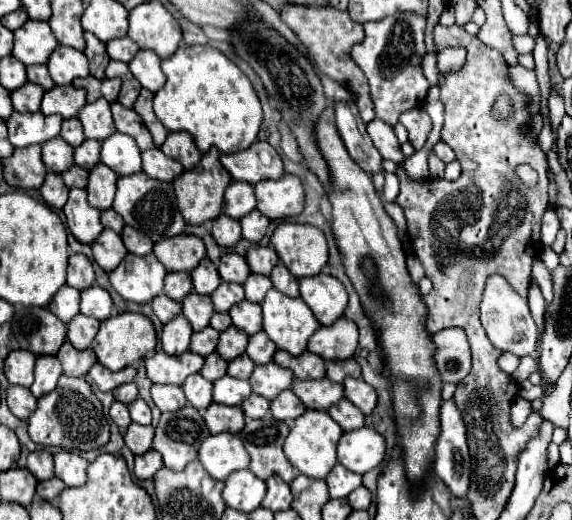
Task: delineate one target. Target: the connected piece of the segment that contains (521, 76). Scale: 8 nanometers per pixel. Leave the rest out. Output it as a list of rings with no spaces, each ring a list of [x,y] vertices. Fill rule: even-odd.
[[[513,66],[513,68],[509,68],[509,78],[513,80],[513,84],[519,90],[525,90],[525,94],[529,94],[531,110],[539,110],[539,88],[537,88],[537,80],[535,80],[535,70],[529,70],[523,66]]]

